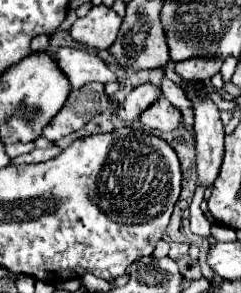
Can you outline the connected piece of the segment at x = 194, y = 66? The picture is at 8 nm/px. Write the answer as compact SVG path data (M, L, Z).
M187 59L175 65L175 73L187 81L209 81L221 69L219 59Z

